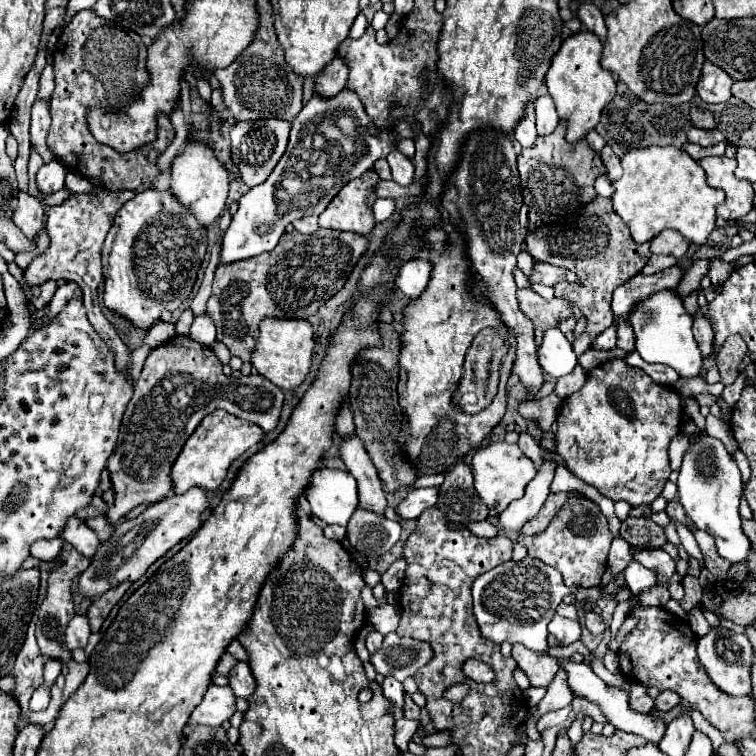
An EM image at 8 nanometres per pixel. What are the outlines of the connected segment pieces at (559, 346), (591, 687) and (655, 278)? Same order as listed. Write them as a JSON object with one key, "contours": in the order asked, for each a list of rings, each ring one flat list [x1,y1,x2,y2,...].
{"contours":[[[551,328,545,332,543,344,539,346,537,356,543,372,555,378,571,374,579,364,571,342,565,338,565,334,559,328]],[[565,658,565,660,563,660,563,668,567,670,567,682,569,682,571,692,573,692,575,696,583,696,583,698,587,698,587,700,599,704,601,710,603,710,603,714,609,718,609,722,611,722,617,730,639,734,639,736,643,736,645,740,649,740,649,742,653,742,653,744,659,742,659,738,661,738,663,732,665,732,665,724,663,724,663,722,655,722,649,714,631,712,631,710,629,710,629,704,627,704,627,700,629,700,629,694,627,694,627,692,623,692,623,690,619,690,619,688,607,686,607,684,605,684,599,676,595,676,595,672,593,672,589,666,585,666,583,662,581,662,581,664,575,664,575,662,571,662,569,658]],[[671,266,665,272,653,274,653,276,635,276,629,282,625,282,623,286,615,288,613,292,613,302,611,308,615,312,615,316,627,316,633,306,637,306,639,302,643,302,643,298,649,298,651,294,659,292,659,290,667,290,667,288,675,288,681,280,683,272,679,266]]]}

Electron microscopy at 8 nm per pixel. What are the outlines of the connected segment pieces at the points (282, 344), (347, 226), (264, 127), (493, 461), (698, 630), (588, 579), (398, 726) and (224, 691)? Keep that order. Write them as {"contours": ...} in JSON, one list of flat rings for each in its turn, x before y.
{"contours":[[[265,318,259,324,259,338,251,352,251,364,255,370,271,380,283,390,297,388,311,366,311,356,315,348,315,332,307,320,285,320,285,318]],[[369,170,367,174,345,184,343,190,339,190,339,194,319,216,319,226,369,234,375,226,371,208,373,202,377,200,375,186,379,180,381,180,379,174,375,170]],[[263,120,263,122,237,122,231,130,231,154,241,170,241,180,253,188,267,180,279,158,287,148,291,124,285,120]],[[493,442,489,446,479,448,473,456,471,468,479,498,497,512,503,512,509,506,509,502,521,498,525,494,525,486,535,478,535,464,531,462,531,458,527,458,517,444,507,442]],[[697,606,697,608,693,608,693,610,689,612,689,626,691,626,691,630,693,630,697,636,703,636,703,632,705,632,707,628,711,628,709,622,707,622,707,618,705,618,705,614,703,614,703,608,701,608,701,606]],[[571,496,557,516,551,520,545,532,535,536,519,536,519,544,523,544,531,558,539,558,547,566,557,568,563,574,567,586,599,586,605,570,607,552,611,546,611,532,605,516,599,506,587,498]],[[401,718,395,722,395,744,401,752,407,752,407,744,413,738,417,726,419,726,417,720,407,720,407,718]],[[211,684,203,702,193,710,191,722,205,726,221,726,223,722,231,720,235,710,235,694,231,694,231,688]]]}

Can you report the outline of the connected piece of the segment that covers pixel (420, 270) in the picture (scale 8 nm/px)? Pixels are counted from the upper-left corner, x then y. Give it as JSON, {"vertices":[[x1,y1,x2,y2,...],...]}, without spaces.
{"vertices":[[413,258,399,268,397,278,395,278,395,286,403,294,407,294,411,300,417,300,429,284,431,270,433,270,433,264,429,260]]}

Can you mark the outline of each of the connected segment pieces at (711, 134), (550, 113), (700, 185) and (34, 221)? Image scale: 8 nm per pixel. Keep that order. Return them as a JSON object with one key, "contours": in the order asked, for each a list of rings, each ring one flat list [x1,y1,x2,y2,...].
{"contours":[[[691,128,689,134,687,134,689,142,695,142,695,144,701,144,701,146,711,146,711,144,717,144,717,142,725,142,725,136,721,130,699,130,699,128]],[[549,94,539,96,535,100,535,114,537,114,537,132,539,132,539,136,551,134,555,130,555,126,559,124,555,104,553,104]],[[647,146,627,152,621,158,621,166,625,172,613,182,615,194,611,200,635,242,649,242,663,230,677,230,691,244,705,244,709,240,717,218,715,208,725,202,725,194,705,182,703,168,685,150,675,146]],[[19,192,19,204,11,220,23,230,27,238,33,240,35,234,43,228,43,214,45,214,45,208,35,196,27,192]]]}

